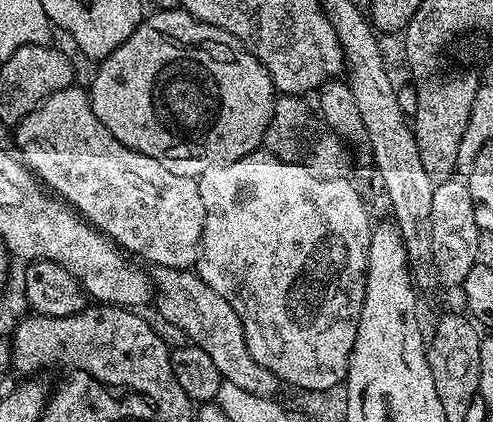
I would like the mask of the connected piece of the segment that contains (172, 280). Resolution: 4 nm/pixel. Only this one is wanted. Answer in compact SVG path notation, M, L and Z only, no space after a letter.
M152 266L149 271L149 278L153 284L153 307L159 310L159 315L167 323L172 323L179 331L188 335L194 346L205 349L217 365L217 369L223 374L226 382L240 386L249 393L257 393L257 397L270 399L278 396L281 388L281 380L269 369L257 365L253 361L253 353L245 345L245 333L241 325L241 317L217 293L206 283L201 276L191 269L173 269L172 267Z

